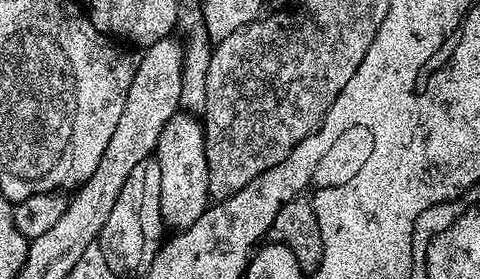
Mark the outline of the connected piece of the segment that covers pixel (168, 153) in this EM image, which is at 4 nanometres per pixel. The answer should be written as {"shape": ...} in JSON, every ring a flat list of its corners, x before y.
{"shape":[[183,111,175,113,162,127,162,135,158,135,156,152,154,154,158,167,162,167,162,195,160,196,160,218,164,220,169,230,179,231,190,227,190,223,198,223,198,219,208,210,210,198,210,175,206,163,206,143,204,142,203,124,193,114]]}

